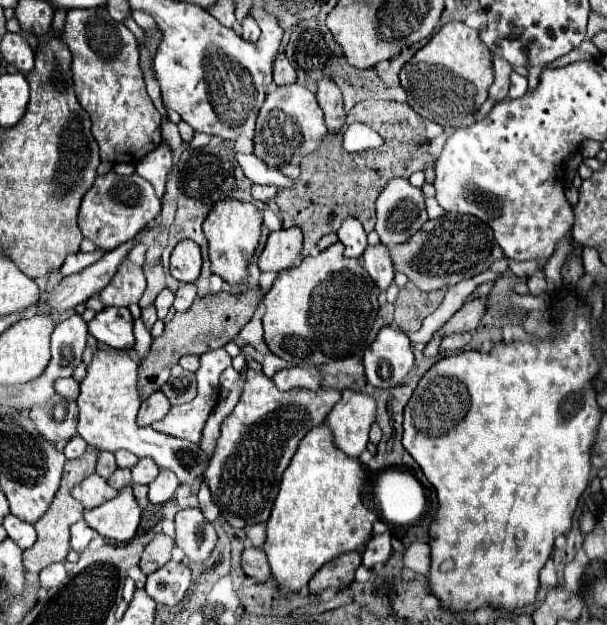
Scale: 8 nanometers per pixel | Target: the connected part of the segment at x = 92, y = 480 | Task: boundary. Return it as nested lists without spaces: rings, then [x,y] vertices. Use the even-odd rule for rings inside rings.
[[[93,473],[87,479],[83,479],[81,485],[77,485],[73,489],[73,495],[75,495],[75,499],[79,499],[83,503],[85,509],[93,509],[93,507],[99,507],[101,503],[113,499],[117,495],[117,491],[113,487],[109,487],[103,477]]]

